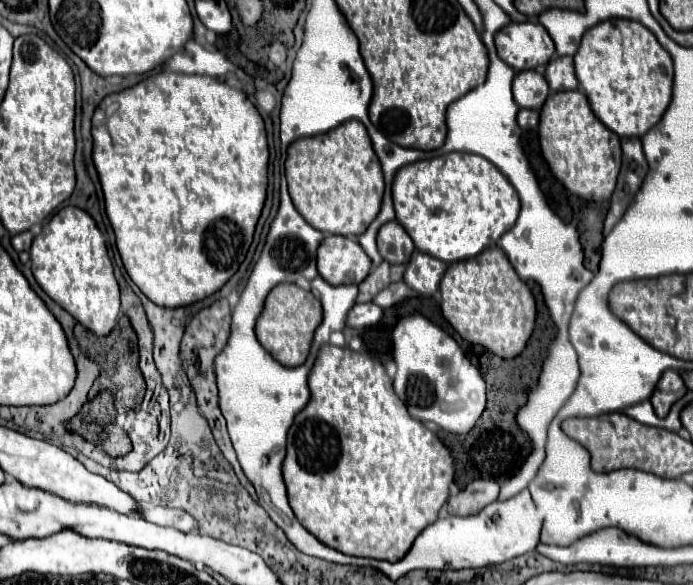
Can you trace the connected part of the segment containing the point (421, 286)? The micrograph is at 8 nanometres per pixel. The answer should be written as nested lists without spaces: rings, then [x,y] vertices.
[[[415,252],[411,256],[411,260],[407,262],[407,268],[405,268],[405,274],[403,274],[403,280],[409,288],[417,290],[419,294],[423,296],[431,296],[437,292],[439,288],[439,280],[445,272],[447,264],[429,256],[429,254],[419,254]]]

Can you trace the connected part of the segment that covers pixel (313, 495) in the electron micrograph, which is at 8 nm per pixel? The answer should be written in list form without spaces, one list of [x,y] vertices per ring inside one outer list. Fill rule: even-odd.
[[[325,344],[309,372],[311,400],[297,414],[287,434],[283,482],[295,518],[321,542],[347,554],[397,562],[413,540],[437,520],[439,508],[449,498],[453,458],[449,450],[419,420],[411,418],[393,394],[391,378],[383,364],[367,354]]]

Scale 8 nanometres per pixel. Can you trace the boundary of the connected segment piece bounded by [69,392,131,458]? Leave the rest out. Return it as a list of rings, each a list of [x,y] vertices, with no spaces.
[[[99,392],[93,400],[85,402],[75,418],[71,418],[69,430],[93,442],[111,458],[125,456],[131,448],[125,430],[115,424],[115,406],[109,392]]]

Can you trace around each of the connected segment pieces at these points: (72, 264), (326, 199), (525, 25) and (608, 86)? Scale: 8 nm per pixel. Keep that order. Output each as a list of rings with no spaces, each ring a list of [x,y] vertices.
[[[65,206],[43,226],[31,246],[31,272],[43,292],[95,336],[107,336],[113,330],[119,314],[119,286],[105,240],[87,212]]]
[[[349,120],[337,128],[299,138],[287,148],[285,178],[297,212],[325,234],[361,234],[377,216],[383,198],[383,172],[361,122]]]
[[[511,22],[495,38],[499,58],[513,70],[537,70],[555,54],[551,36],[539,22]]]
[[[613,18],[589,28],[581,38],[581,46],[573,56],[573,64],[575,64],[579,88],[589,98],[589,106],[593,114],[617,136],[641,138],[649,128],[657,124],[657,120],[661,120],[661,114],[667,110],[671,102],[671,86],[673,86],[671,56],[661,48],[657,38],[639,22]]]

